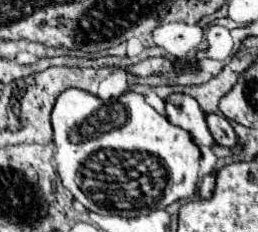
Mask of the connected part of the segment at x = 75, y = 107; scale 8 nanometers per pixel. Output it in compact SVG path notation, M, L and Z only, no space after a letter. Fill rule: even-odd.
M66 90L58 96L56 100L56 106L54 106L54 112L52 112L52 122L54 122L54 140L56 140L56 154L54 154L54 160L58 164L58 172L60 172L60 180L64 184L64 188L68 188L72 192L72 196L82 202L86 206L86 210L90 212L96 212L96 214L102 214L102 216L140 216L140 214L146 214L150 208L154 208L160 198L164 196L164 208L176 200L182 200L182 198L192 198L194 192L196 192L196 186L198 186L198 168L200 168L200 148L190 140L190 134L174 124L170 124L164 116L160 116L150 104L146 104L144 96L136 94L136 92L126 92L122 94L120 98L112 98L112 100L100 100L98 96L90 96L88 92L82 92L82 90Z

